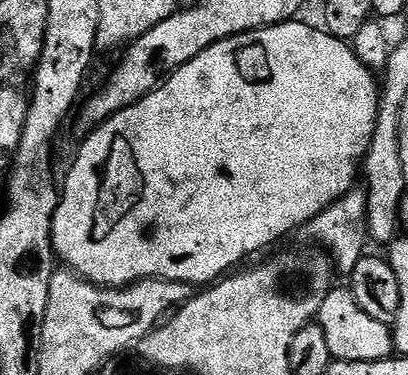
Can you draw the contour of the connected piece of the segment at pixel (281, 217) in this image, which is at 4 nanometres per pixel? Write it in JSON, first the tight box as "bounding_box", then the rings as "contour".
{"bounding_box":[53,21,379,287],"contour":[[[302,21],[280,23],[258,31],[248,31],[211,45],[178,71],[172,72],[147,97],[135,105],[115,113],[99,127],[88,132],[85,144],[73,159],[73,168],[65,179],[65,188],[59,191],[53,218],[53,254],[61,259],[68,270],[97,287],[129,287],[141,279],[166,279],[172,283],[212,285],[226,273],[232,272],[236,263],[248,255],[280,241],[292,231],[300,232],[323,209],[339,197],[354,190],[365,154],[373,140],[377,124],[379,79],[353,52],[344,39],[337,39],[320,26],[308,27]]]}

